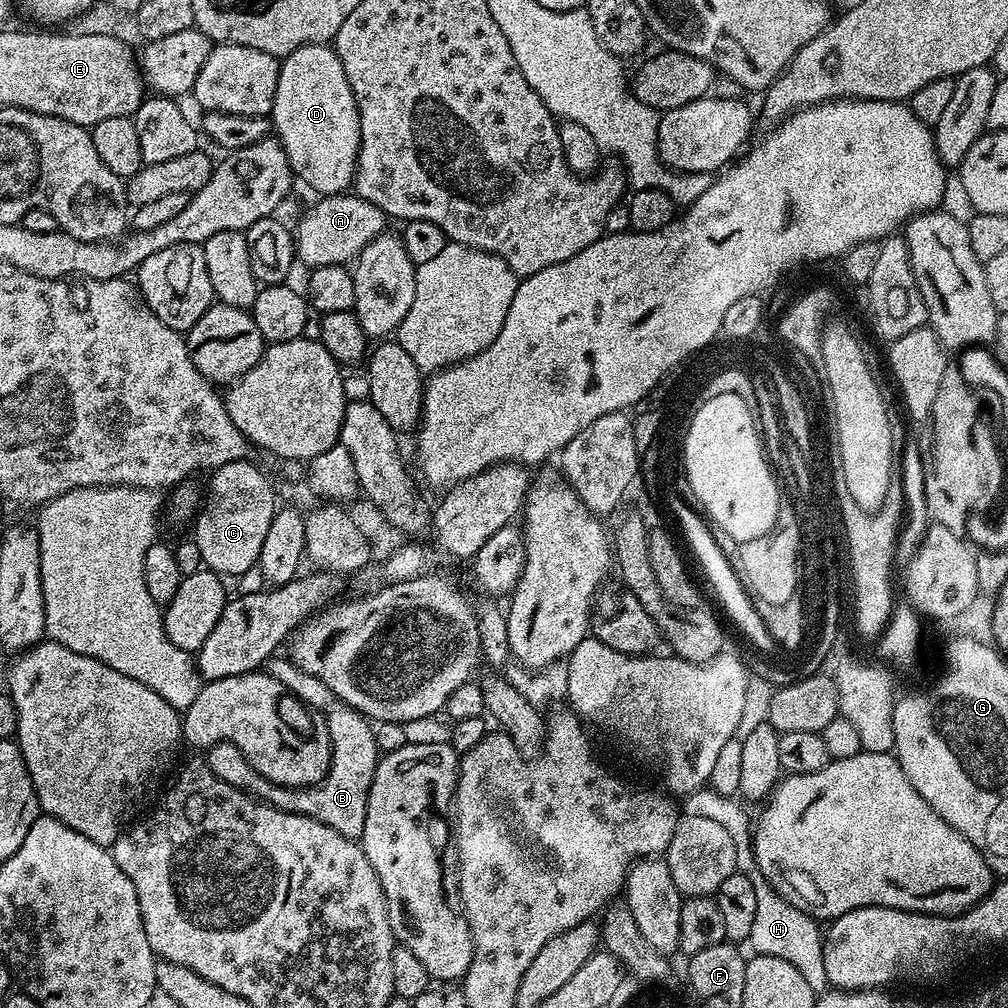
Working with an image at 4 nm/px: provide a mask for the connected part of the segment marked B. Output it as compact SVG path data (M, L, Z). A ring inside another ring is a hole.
M333 706L327 709L326 719L332 743L332 761L328 773L317 784L312 784L308 788L287 788L284 784L275 784L273 780L267 780L261 772L254 770L254 766L250 766L250 762L238 750L238 746L225 740L207 749L206 762L210 770L218 774L218 778L222 778L222 782L230 782L230 786L249 792L251 796L264 801L265 804L314 818L338 830L338 834L343 836L363 837L368 809L368 791L382 749L376 745L376 736L372 733L373 725L368 717L363 716L355 708Z

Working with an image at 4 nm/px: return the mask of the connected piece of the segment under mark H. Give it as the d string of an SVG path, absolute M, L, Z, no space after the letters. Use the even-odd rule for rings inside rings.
M705 786L683 797L682 812L684 816L714 818L714 822L722 822L722 826L726 826L726 830L730 830L730 838L734 838L737 869L748 876L750 882L754 882L754 894L758 894L758 910L754 910L754 927L750 929L747 938L747 943L752 944L751 951L762 956L782 958L782 962L790 962L790 966L794 966L794 970L798 970L798 974L802 974L802 978L806 978L810 990L814 990L818 994L823 993L829 987L829 982L826 978L821 925L815 916L807 916L801 908L795 908L794 905L789 904L787 899L781 896L760 875L760 868L756 864L756 855L752 853L750 820L744 817L739 803L741 804L739 799L723 796L710 786Z

